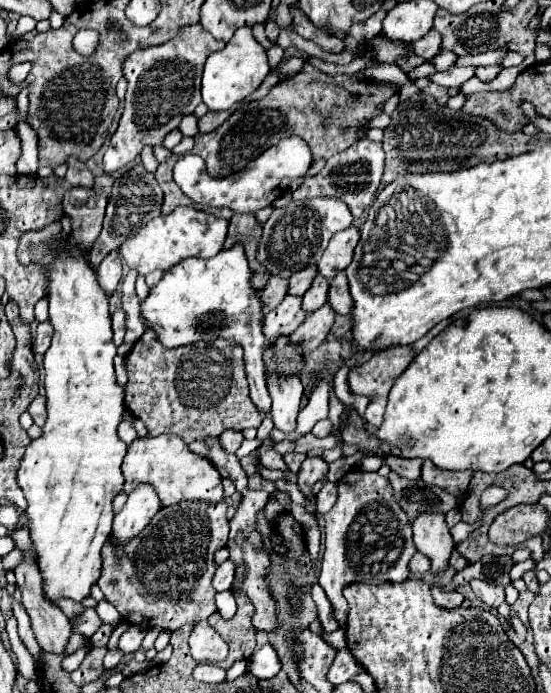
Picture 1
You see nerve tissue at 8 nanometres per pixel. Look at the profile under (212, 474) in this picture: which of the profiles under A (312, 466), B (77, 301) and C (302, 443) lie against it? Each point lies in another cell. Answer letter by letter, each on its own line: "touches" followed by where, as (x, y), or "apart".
A: apart
B: touches (121, 468)
C: apart

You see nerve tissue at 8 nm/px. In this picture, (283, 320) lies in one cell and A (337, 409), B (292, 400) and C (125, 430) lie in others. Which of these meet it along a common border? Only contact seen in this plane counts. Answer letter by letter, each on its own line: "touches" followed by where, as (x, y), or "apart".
A: apart
B: apart
C: apart

